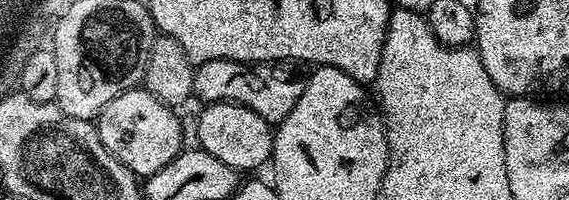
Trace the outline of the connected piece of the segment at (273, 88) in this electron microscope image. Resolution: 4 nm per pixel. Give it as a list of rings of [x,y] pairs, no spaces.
[[[215,59],[202,61],[193,70],[193,97],[201,103],[214,101],[235,101],[237,104],[255,111],[264,121],[280,123],[291,115],[291,107],[299,103],[307,80],[300,68],[285,63],[246,63]]]

